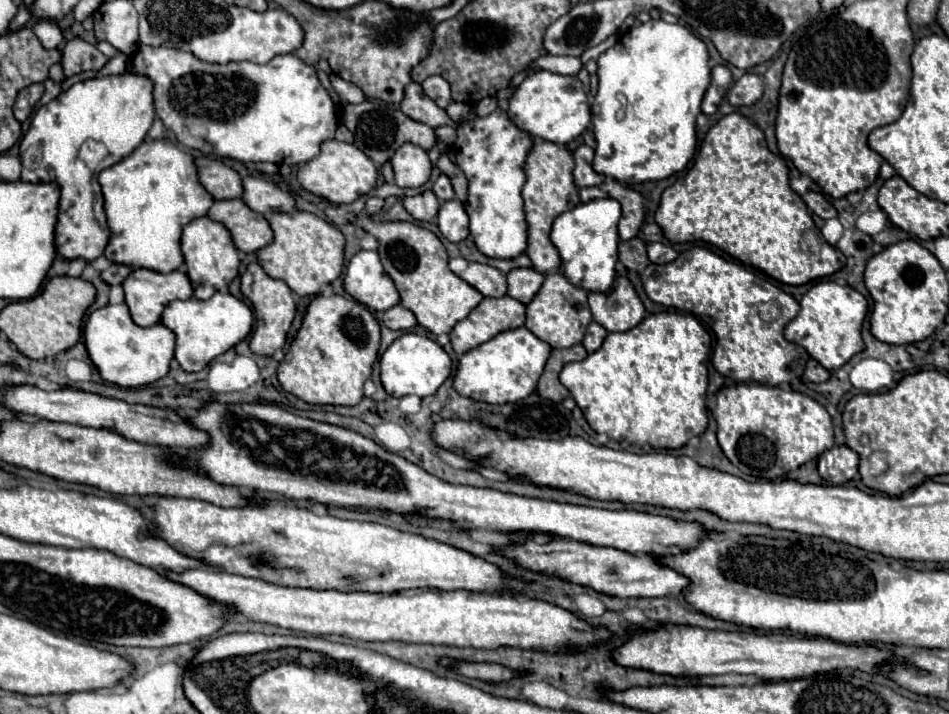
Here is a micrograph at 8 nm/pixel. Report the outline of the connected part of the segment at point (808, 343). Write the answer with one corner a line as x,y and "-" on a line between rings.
817,282
803,294
799,306
799,314
785,326
785,338
797,346
803,346
821,366
827,366
827,370
837,370
863,350
861,324
867,314
867,300
863,294
851,286

